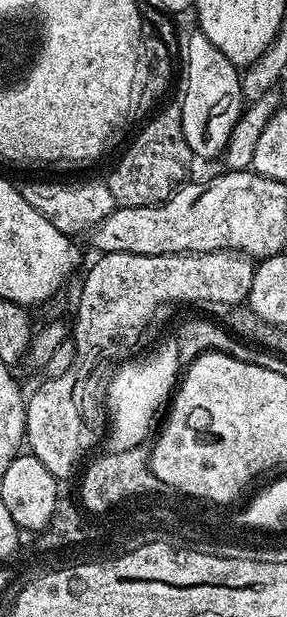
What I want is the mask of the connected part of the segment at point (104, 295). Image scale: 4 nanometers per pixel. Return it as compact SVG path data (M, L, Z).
M229 251L225 253L173 253L172 255L132 255L131 253L104 253L101 254L101 256L99 256L97 259L99 261L87 271L86 278L84 278L82 281L82 290L80 290L78 293L78 310L76 310L74 313L74 325L72 321L72 338L75 343L74 368L71 373L64 371L64 375L43 380L43 385L40 386L39 389L31 395L31 397L29 394L28 400L26 401L25 444L28 446L28 449L30 445L29 452L32 454L32 456L36 459L40 459L40 463L44 463L44 467L48 467L48 471L52 471L52 475L59 479L65 479L65 477L68 476L74 468L77 466L79 468L80 465L80 460L77 456L77 448L80 447L80 443L82 442L84 429L77 419L76 410L74 410L72 407L72 391L75 389L76 385L74 379L79 378L81 373L91 366L93 354L99 353L101 349L120 349L128 347L132 349L130 351L137 350L138 348L136 347L138 345L138 340L140 340L141 337L144 337L144 334L147 332L147 328L143 327L142 321L145 321L145 323L150 325L148 320L146 320L146 317L151 319L151 321L154 321L156 317L156 315L153 314L150 309L158 313L159 310L163 308L163 305L168 304L169 301L178 300L182 305L226 305L225 307L233 307L235 305L243 304L243 302L249 298L250 288L252 287L252 279L254 278L254 270L256 268L255 262L251 260L251 258L247 257L246 254L232 253Z

